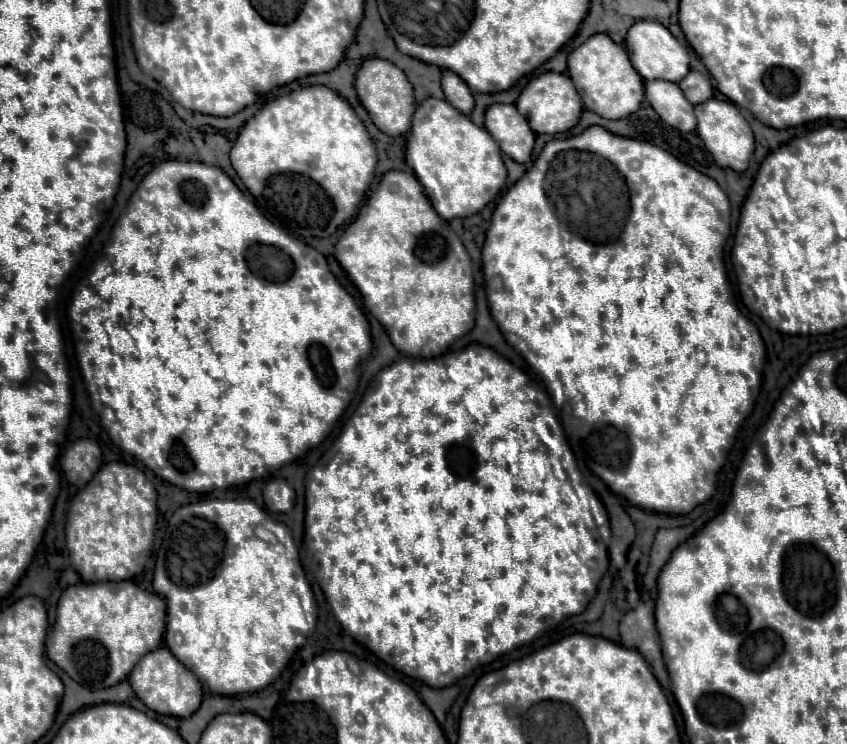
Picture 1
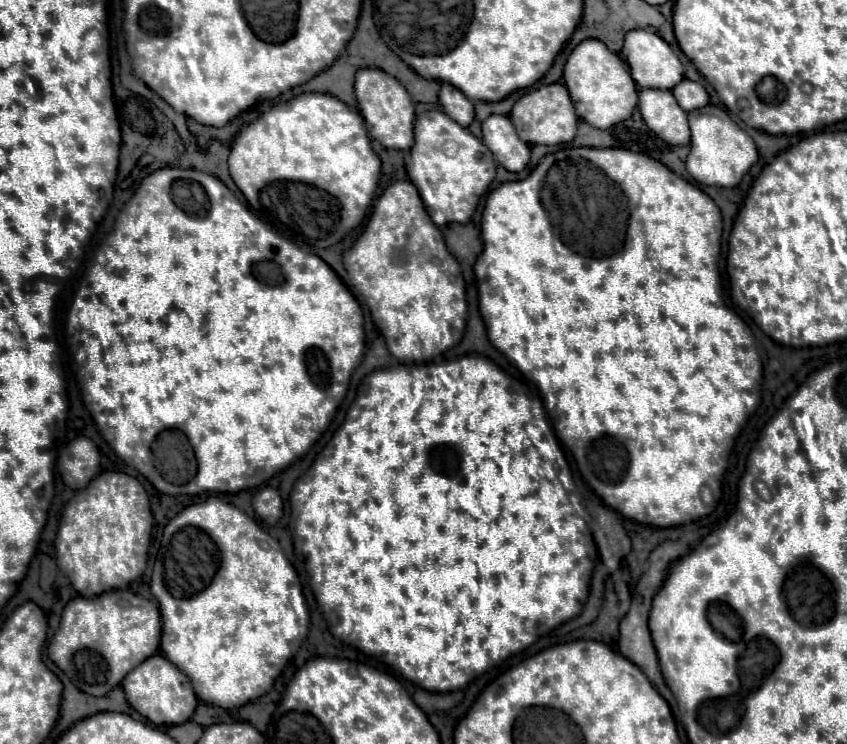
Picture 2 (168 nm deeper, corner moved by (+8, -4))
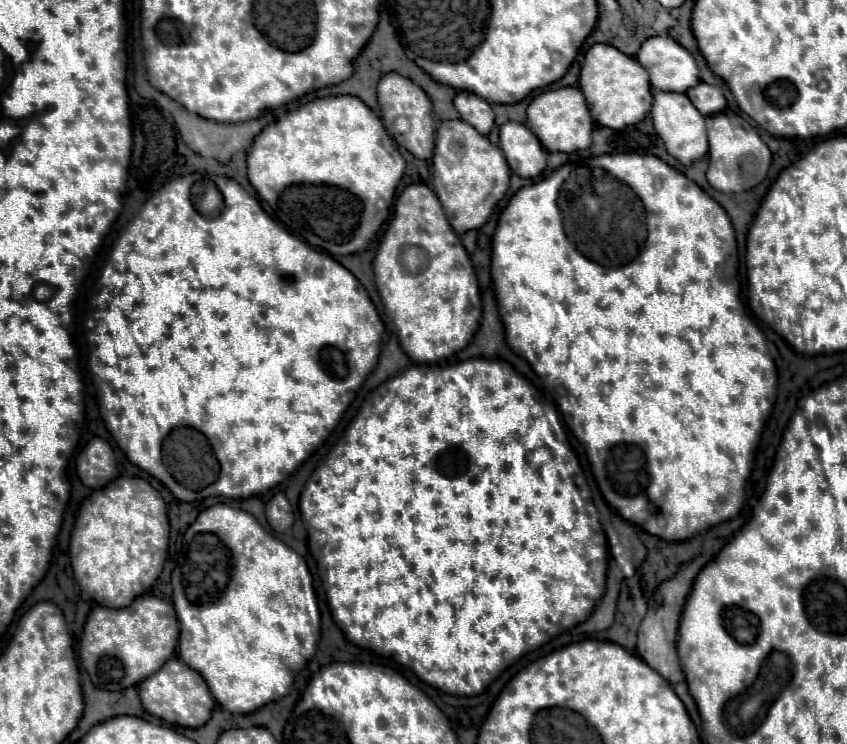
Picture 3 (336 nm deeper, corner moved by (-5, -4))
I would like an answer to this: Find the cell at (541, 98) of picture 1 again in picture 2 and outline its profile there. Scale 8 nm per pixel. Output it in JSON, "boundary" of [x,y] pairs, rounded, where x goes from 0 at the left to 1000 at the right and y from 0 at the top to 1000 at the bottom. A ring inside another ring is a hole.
{"boundary":[[[662,112],[641,114],[622,128],[617,128],[603,149],[603,163],[610,171],[613,184],[625,195],[660,195],[679,187],[681,179],[681,155],[672,122]]]}

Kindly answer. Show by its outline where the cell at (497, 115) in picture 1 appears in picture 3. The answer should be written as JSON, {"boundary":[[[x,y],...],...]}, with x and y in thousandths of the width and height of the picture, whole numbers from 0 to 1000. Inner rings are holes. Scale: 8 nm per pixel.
{"boundary":[[[597,163],[590,168],[590,200],[602,227],[614,238],[635,238],[645,224],[647,203],[635,192],[626,171],[616,165]]]}

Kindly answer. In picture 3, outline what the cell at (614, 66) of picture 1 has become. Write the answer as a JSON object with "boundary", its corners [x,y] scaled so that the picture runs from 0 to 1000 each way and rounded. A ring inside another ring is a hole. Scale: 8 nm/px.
{"boundary":[[[706,58],[694,66],[689,87],[685,93],[682,114],[692,130],[699,160],[713,171],[737,173],[741,168],[756,165],[767,152],[770,125],[767,125],[765,95],[749,77],[737,74],[723,60]]]}

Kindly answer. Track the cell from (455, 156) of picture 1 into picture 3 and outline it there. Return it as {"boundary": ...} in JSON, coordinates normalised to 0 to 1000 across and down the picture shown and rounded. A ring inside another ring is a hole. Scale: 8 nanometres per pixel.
{"boundary":[[[545,160],[519,163],[515,173],[515,198],[510,211],[511,255],[518,266],[527,292],[541,316],[567,308],[586,273],[595,265],[602,246],[602,224],[590,203],[574,181],[567,181]]]}

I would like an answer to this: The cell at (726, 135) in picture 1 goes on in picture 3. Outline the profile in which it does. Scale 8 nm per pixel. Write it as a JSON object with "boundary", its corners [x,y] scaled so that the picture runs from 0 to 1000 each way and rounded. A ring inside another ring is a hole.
{"boundary":[[[862,149],[836,155],[834,171],[838,190],[838,203],[836,203],[838,222],[834,230],[836,246],[852,259],[876,259],[893,251],[904,238],[911,219],[911,206],[904,198],[904,192],[897,187],[893,173]]]}

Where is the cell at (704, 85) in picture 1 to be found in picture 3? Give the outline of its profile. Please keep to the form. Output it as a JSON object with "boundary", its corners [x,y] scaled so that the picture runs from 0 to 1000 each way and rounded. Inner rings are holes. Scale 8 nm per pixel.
{"boundary":[[[824,112],[822,117],[817,117],[815,122],[810,122],[812,133],[819,138],[819,144],[829,152],[829,155],[843,155],[855,149],[857,144],[857,133],[850,122],[850,117],[838,114],[838,112]]]}

